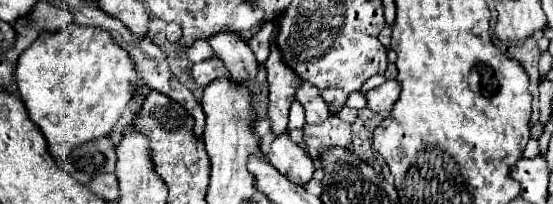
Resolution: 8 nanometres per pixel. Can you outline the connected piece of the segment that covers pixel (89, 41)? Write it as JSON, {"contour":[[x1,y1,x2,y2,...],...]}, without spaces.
{"contour":[[72,22,62,32,42,36,42,40,36,40,30,48,26,48,26,52,22,52,22,56,18,56,16,84,30,120,34,120,48,142,50,154,66,156,74,146,106,136,112,130,132,98,132,90,138,84,138,74,130,54,118,46,106,30]]}

